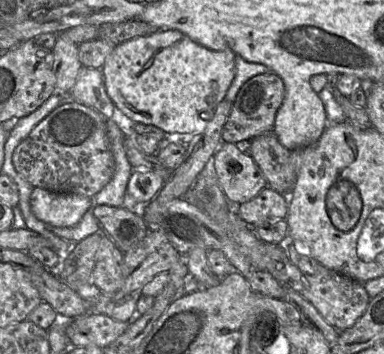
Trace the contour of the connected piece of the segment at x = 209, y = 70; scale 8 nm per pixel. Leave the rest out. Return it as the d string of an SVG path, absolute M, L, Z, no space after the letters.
M158 30L117 44L100 70L121 121L154 125L170 137L188 139L205 129L217 105L225 99L235 76L235 56L231 50L213 51L203 47L178 30Z

